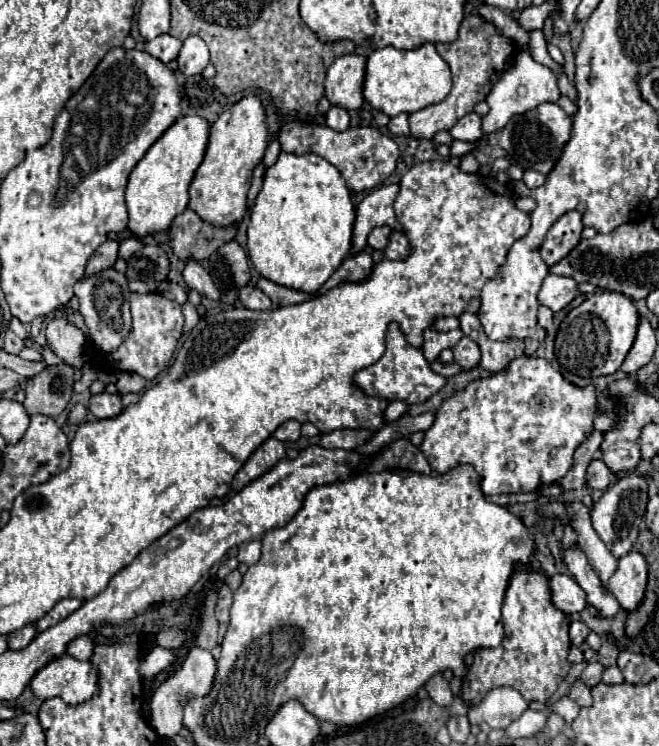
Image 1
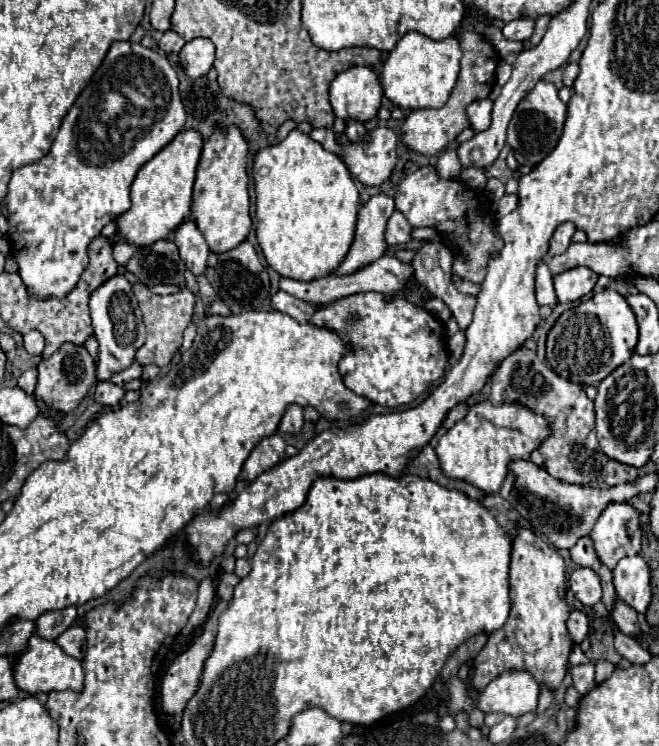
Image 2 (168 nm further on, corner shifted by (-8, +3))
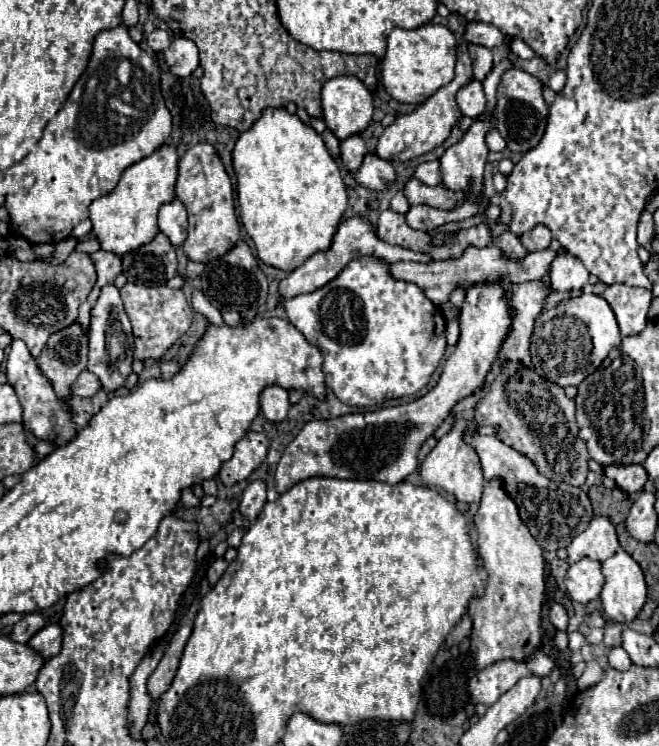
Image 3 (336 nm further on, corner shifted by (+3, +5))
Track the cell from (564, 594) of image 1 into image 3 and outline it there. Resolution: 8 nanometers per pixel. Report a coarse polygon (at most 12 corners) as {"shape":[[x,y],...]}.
{"shape":[[582,558],[568,568],[572,602],[588,604],[604,586],[600,562]]}

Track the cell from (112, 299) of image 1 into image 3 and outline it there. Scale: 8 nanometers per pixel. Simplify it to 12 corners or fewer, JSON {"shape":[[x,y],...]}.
{"shape":[[116,286],[90,312],[88,370],[104,392],[132,374],[134,336]]}

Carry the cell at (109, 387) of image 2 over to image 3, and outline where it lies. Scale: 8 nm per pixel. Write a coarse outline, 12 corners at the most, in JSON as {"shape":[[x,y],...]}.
{"shape":[[84,370],[72,384],[72,396],[90,398],[100,390],[98,378]]}

